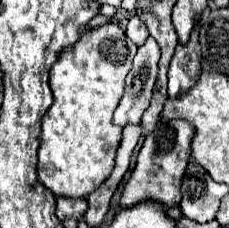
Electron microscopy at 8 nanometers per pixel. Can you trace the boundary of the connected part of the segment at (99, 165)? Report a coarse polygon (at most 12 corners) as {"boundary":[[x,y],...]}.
{"boundary":[[117,23],[51,67],[37,173],[87,199],[111,175],[137,45]]}

